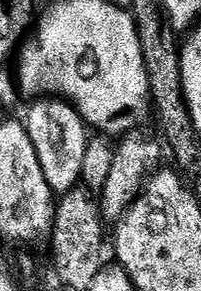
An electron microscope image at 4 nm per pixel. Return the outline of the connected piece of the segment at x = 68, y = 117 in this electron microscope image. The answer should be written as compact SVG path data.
M47 97L35 101L31 112L25 116L29 141L33 141L33 149L37 149L37 161L41 161L41 170L45 173L45 181L49 181L51 190L56 193L72 191L81 183L81 164L85 162L85 149L89 138L89 128L83 119L75 112L71 103L59 97Z

